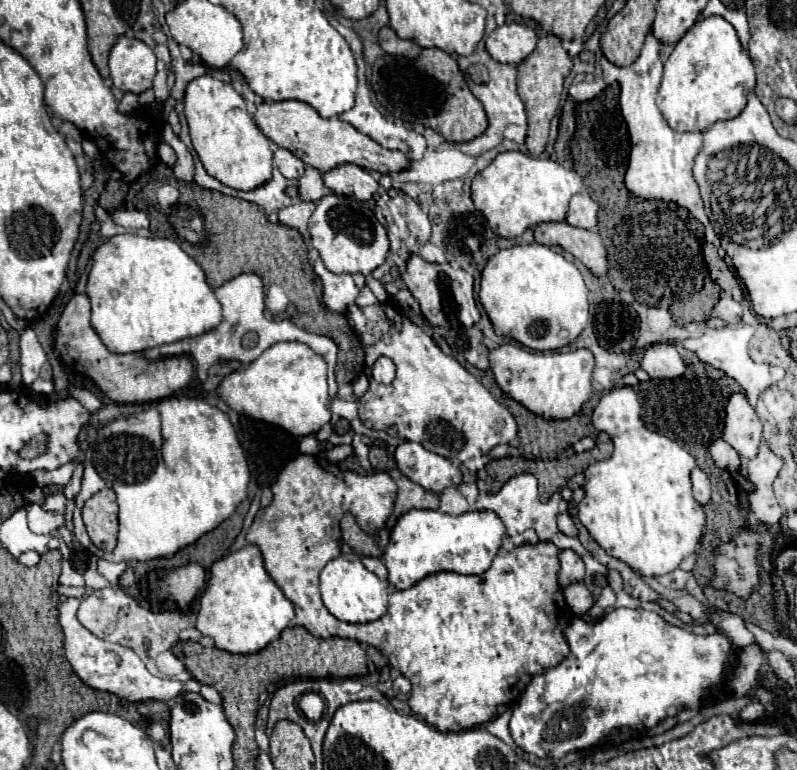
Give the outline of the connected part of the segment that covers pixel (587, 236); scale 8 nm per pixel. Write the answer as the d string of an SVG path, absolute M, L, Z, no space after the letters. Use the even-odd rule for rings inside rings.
M541 222L533 226L535 242L545 246L561 246L581 260L595 276L603 276L609 270L607 252L603 248L601 236L597 230L575 228L567 222Z

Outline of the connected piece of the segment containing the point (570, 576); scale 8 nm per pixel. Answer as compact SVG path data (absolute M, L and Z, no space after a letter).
M561 550L559 552L559 586L565 588L567 584L579 582L585 578L585 564L579 554L573 550Z

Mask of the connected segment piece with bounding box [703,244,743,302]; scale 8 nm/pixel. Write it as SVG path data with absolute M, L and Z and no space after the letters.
M705 244L703 246L703 258L707 262L707 268L709 268L709 276L721 286L721 290L725 294L731 294L737 302L743 300L743 292L741 292L741 286L733 274L733 270L727 266L727 262L723 258L717 256L717 248L713 244Z

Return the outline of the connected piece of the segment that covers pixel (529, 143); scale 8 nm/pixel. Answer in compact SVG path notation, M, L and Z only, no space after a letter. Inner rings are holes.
M553 34L539 38L535 52L531 52L531 56L527 56L527 60L523 60L517 66L517 90L519 90L519 96L525 104L527 124L529 124L525 146L527 146L531 156L539 156L545 150L545 144L549 138L549 122L559 108L563 80L571 72L571 66L573 66L573 60L563 50L561 40Z

